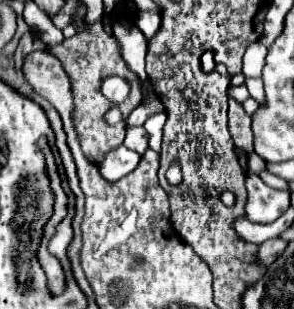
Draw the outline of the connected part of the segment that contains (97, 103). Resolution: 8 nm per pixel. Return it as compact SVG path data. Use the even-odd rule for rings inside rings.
M87 19L83 21L75 21L75 27L79 29L75 37L63 41L57 47L49 47L49 51L61 59L65 71L71 77L71 85L73 85L73 95L75 95L75 111L73 111L73 119L75 119L75 129L79 133L79 141L83 147L85 157L99 165L105 157L107 151L119 147L123 143L125 137L125 119L129 117L129 113L139 105L141 101L141 93L143 93L143 81L139 81L139 77L135 77L135 73L131 73L131 69L127 69L127 63L121 57L121 49L119 49L119 41L115 41L115 35L105 27L103 21L95 21L89 23ZM111 75L119 75L129 79L131 83L131 93L129 97L115 105L121 109L123 113L123 121L117 125L109 125L105 123L105 113L109 109L113 109L113 103L107 101L107 97L101 93L101 83L105 77Z

